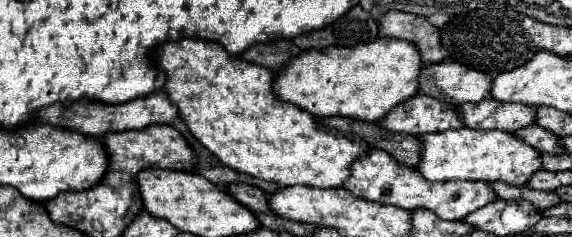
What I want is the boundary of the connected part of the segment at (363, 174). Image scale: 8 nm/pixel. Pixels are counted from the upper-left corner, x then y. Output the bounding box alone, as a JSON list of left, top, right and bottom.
[343,150,495,220]

